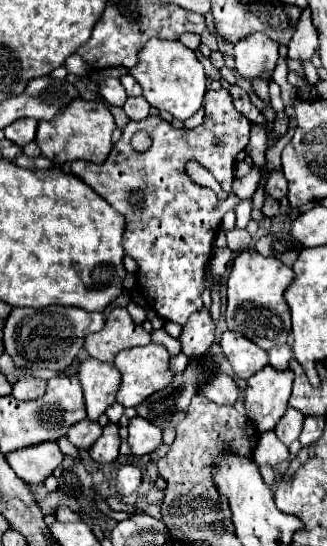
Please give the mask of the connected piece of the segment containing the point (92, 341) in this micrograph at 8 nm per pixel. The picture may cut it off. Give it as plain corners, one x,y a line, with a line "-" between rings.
113,308
107,314
107,324
101,332
85,336
85,350
101,362
113,362
117,352
151,342
149,332
133,322
125,308

